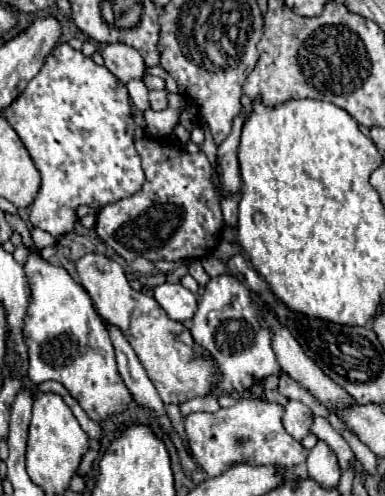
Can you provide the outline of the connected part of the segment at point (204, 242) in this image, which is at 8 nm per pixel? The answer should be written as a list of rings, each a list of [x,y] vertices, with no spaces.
[[[148,136],[136,140],[136,150],[142,158],[146,182],[140,192],[116,204],[108,204],[98,212],[96,234],[126,262],[140,256],[156,262],[206,258],[212,254],[222,230],[222,210],[206,154],[202,150],[190,154],[170,140],[166,146]]]

